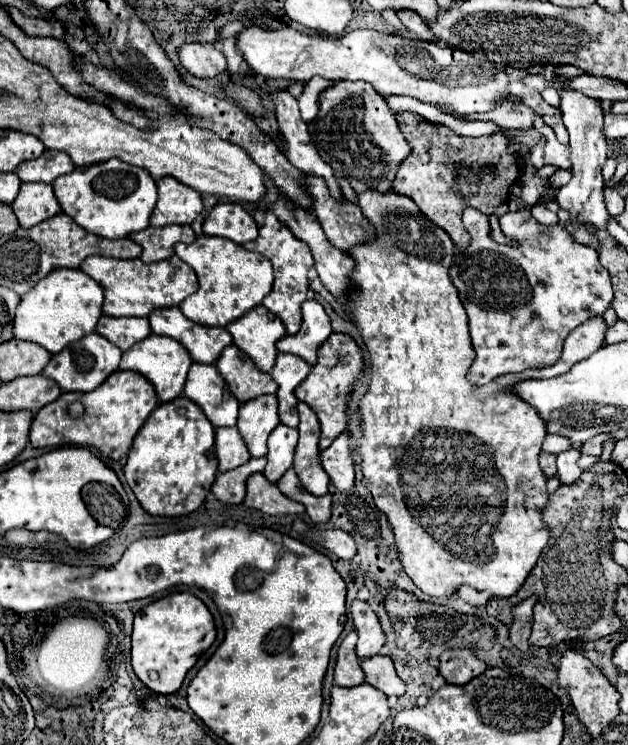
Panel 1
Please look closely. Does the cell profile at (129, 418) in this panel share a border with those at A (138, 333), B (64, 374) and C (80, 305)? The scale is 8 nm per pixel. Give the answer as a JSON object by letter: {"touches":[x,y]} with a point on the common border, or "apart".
{"A":"apart","B":{"touches":[93,388]},"C":"apart"}

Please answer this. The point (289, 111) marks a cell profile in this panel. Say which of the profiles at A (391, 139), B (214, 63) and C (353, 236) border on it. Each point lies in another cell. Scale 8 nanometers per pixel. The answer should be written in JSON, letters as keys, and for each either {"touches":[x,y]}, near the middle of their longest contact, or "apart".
{"A":{"touches":[317,150]},"B":"apart","C":{"touches":[328,189]}}

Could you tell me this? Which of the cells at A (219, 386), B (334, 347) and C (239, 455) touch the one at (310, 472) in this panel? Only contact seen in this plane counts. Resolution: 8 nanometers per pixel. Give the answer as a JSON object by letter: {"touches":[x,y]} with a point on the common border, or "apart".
{"A":"apart","B":{"touches":[316,418]},"C":"apart"}

